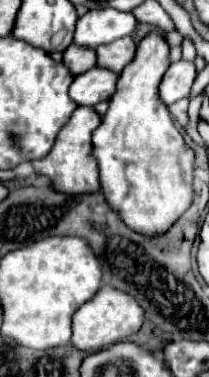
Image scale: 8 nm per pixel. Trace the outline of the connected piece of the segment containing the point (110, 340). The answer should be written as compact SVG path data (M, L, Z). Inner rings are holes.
M101 286L101 290L85 302L73 314L73 338L71 342L85 352L97 352L113 346L115 342L123 342L127 336L135 334L143 324L143 308L131 294L123 294L123 290L115 290L113 286Z

